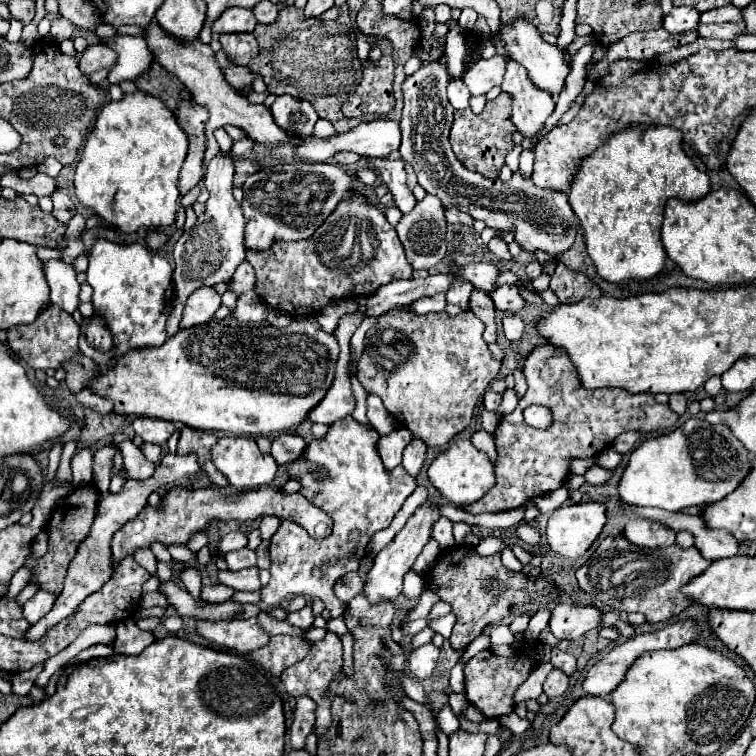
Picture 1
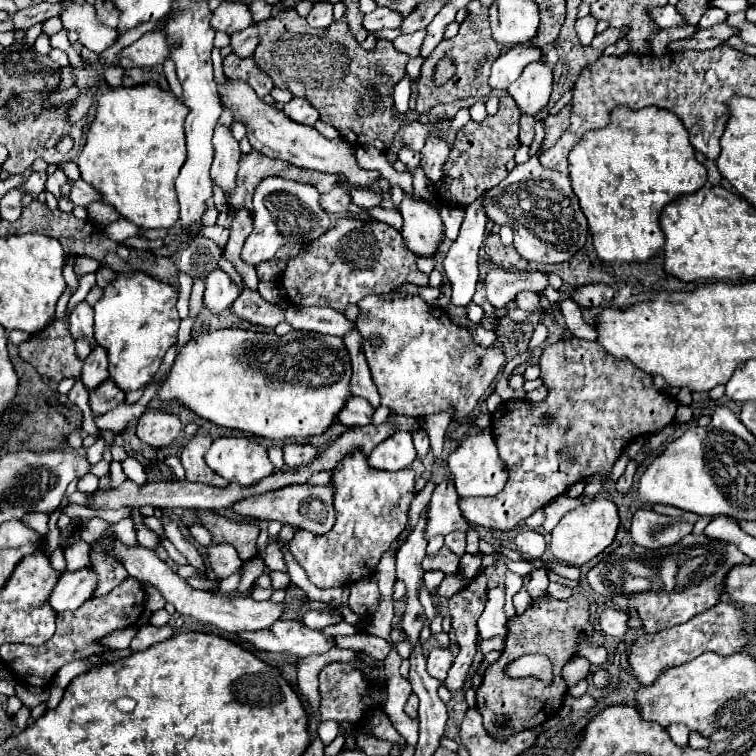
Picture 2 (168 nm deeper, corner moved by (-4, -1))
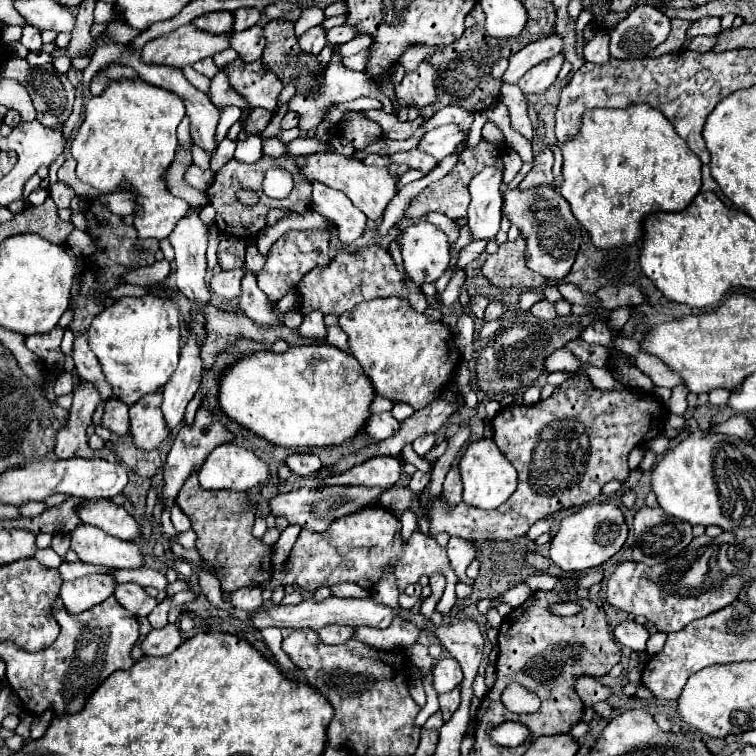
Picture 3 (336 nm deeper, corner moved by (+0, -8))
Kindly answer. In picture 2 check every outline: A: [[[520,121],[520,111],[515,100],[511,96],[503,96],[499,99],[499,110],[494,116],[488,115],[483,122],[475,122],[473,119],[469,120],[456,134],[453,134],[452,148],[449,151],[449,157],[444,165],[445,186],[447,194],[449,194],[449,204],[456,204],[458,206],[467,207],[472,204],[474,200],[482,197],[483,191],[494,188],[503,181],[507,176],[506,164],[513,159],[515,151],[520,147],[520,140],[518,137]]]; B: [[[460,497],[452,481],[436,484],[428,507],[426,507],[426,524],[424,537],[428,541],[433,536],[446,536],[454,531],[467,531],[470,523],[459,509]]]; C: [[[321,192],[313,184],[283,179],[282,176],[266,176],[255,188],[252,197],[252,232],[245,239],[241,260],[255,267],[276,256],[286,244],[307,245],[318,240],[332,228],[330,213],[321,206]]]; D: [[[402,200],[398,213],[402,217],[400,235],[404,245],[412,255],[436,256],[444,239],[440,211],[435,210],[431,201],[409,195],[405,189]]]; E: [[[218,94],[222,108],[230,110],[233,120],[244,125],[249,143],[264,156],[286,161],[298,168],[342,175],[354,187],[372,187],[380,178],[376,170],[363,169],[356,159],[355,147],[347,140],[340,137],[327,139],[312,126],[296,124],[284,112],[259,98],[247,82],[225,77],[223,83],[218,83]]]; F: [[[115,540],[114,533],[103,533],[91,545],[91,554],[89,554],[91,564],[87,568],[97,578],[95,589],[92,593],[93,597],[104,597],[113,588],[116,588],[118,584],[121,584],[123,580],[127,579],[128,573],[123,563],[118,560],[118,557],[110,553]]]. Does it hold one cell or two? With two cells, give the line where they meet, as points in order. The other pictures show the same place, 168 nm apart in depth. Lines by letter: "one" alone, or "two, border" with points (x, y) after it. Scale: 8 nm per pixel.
A: one
B: one
C: one
D: one
E: one
F: one

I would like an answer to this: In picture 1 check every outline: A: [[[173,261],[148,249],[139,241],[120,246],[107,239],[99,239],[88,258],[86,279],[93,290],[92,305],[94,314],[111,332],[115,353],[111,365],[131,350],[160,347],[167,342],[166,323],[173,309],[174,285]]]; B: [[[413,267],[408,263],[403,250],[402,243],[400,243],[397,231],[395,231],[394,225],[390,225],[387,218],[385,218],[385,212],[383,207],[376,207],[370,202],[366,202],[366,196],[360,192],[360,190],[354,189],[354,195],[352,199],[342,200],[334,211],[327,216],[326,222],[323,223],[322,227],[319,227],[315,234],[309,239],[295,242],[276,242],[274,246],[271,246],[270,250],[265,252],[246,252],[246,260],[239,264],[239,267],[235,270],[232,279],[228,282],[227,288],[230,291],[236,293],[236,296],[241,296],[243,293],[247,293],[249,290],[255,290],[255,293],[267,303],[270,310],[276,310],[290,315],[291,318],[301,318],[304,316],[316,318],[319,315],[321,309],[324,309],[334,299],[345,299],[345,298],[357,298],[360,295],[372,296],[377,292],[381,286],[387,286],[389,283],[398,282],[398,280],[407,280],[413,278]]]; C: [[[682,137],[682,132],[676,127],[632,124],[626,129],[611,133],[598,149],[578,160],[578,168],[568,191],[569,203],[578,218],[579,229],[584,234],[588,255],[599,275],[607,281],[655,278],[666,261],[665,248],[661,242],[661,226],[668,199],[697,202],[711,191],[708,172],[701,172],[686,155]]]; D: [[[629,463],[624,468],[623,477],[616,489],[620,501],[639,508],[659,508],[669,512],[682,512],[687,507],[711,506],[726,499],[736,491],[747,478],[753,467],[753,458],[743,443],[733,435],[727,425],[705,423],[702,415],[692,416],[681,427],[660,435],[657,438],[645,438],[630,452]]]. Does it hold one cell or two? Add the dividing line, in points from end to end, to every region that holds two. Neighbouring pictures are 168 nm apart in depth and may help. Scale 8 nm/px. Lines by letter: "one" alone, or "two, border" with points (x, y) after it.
A: one
B: two, border (246, 260), (254, 269), (254, 289)
C: one
D: one

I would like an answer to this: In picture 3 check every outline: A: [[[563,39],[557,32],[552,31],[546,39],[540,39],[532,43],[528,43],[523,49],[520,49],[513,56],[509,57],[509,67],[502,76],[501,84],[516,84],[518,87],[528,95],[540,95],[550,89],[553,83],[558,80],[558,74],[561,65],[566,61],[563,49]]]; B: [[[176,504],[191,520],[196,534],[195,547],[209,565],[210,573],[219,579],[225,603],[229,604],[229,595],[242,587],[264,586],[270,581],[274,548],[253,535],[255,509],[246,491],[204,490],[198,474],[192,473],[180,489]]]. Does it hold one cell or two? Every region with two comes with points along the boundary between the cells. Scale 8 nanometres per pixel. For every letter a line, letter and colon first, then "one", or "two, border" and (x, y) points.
A: two, border (561, 52), (557, 52), (529, 68), (516, 83)
B: one

